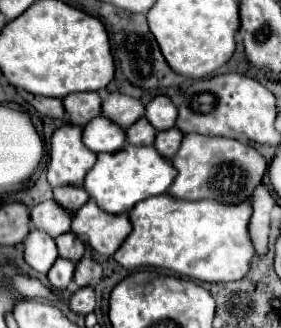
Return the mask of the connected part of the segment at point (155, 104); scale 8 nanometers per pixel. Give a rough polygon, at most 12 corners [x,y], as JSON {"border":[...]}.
{"border":[[166,95],[154,97],[146,119],[162,129],[172,129],[178,109]]}

